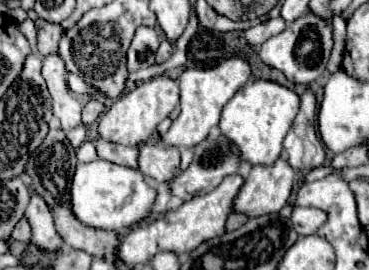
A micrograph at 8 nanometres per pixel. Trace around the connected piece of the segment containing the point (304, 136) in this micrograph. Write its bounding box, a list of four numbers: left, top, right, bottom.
[283,89,325,173]

